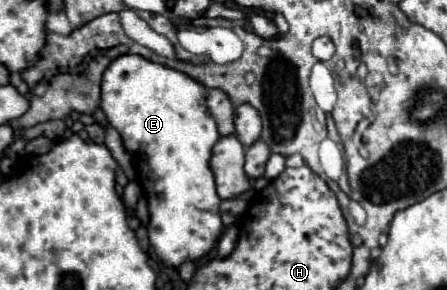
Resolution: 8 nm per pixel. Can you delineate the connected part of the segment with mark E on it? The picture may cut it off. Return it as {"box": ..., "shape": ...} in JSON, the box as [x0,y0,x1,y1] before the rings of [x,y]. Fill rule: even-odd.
{"box":[100,56,224,268],"shape":[[[120,56],[104,72],[100,108],[120,132],[126,152],[146,172],[150,210],[148,236],[168,268],[206,256],[224,232],[220,196],[210,170],[212,148],[220,140],[214,116],[206,106],[208,88],[188,74],[150,62],[142,56]]]}

